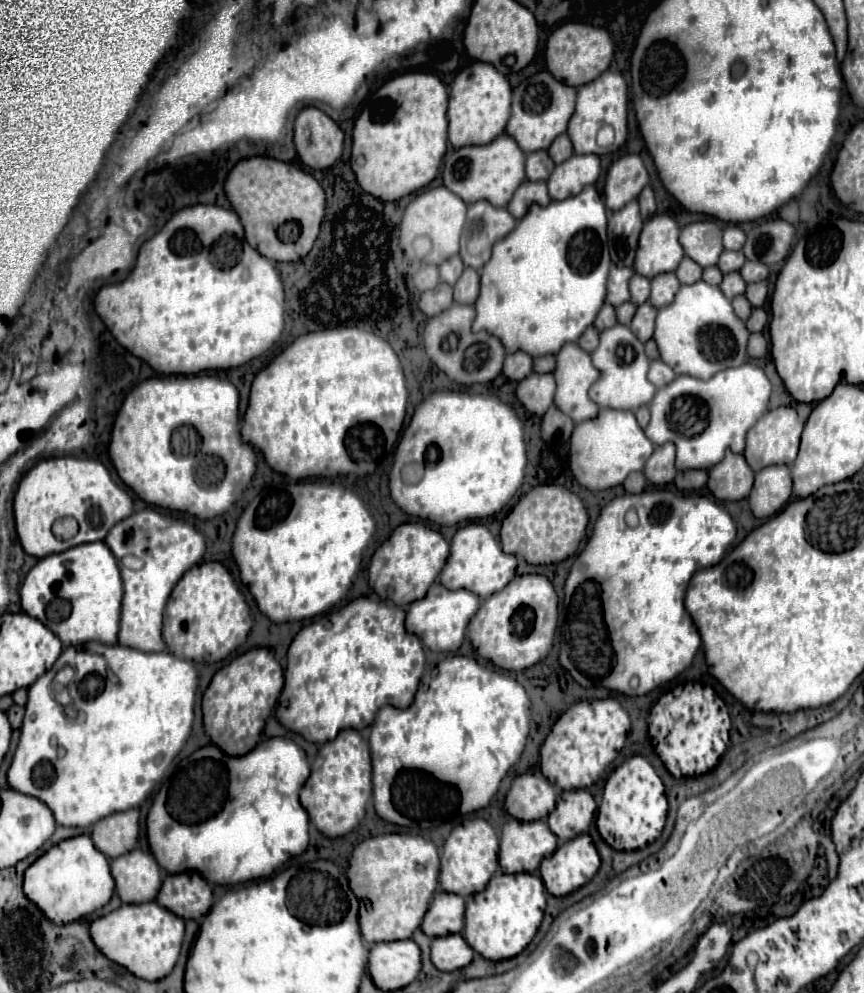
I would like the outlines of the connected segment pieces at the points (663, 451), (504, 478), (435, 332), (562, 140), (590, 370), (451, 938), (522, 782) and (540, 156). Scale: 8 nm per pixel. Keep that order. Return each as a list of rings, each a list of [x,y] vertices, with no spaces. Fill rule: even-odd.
[[[665,443],[665,445],[655,447],[653,455],[645,463],[643,473],[645,473],[647,481],[653,485],[671,483],[675,479],[675,449],[673,449],[673,445]]]
[[[433,391],[423,403],[417,405],[409,427],[397,445],[395,461],[389,473],[389,489],[395,505],[407,515],[433,521],[437,525],[457,525],[459,521],[483,519],[499,513],[517,489],[523,485],[527,465],[523,423],[509,403],[499,401],[495,395],[465,393],[465,391]],[[405,463],[419,463],[423,475],[415,483],[405,483],[401,477]]]
[[[453,303],[445,313],[431,317],[423,331],[423,343],[425,343],[427,355],[431,357],[431,361],[441,371],[445,371],[453,381],[463,383],[463,385],[493,381],[501,373],[501,365],[505,359],[505,349],[497,337],[489,335],[487,331],[481,331],[481,333],[471,331],[473,319],[475,319],[475,309],[471,305]],[[451,333],[455,333],[459,337],[459,343],[455,349],[447,347],[447,337]]]
[[[565,133],[559,135],[559,137],[551,143],[551,147],[549,147],[549,155],[553,157],[555,163],[567,161],[567,159],[573,155],[573,145],[571,145],[571,141],[569,141],[569,137],[567,137]]]
[[[577,343],[563,345],[561,351],[557,353],[557,367],[553,371],[555,381],[557,381],[557,393],[555,393],[555,405],[573,419],[573,423],[589,421],[595,419],[599,413],[599,405],[589,399],[589,387],[601,377],[601,371],[593,367],[591,355],[585,353]]]
[[[461,933],[435,937],[431,943],[431,961],[439,971],[463,969],[473,961],[475,951],[469,947]]]
[[[523,773],[515,777],[505,797],[505,809],[519,821],[537,821],[555,809],[555,799],[555,789],[543,775]]]
[[[537,151],[527,155],[527,179],[529,181],[545,181],[553,171],[555,163],[549,159],[547,151]]]

